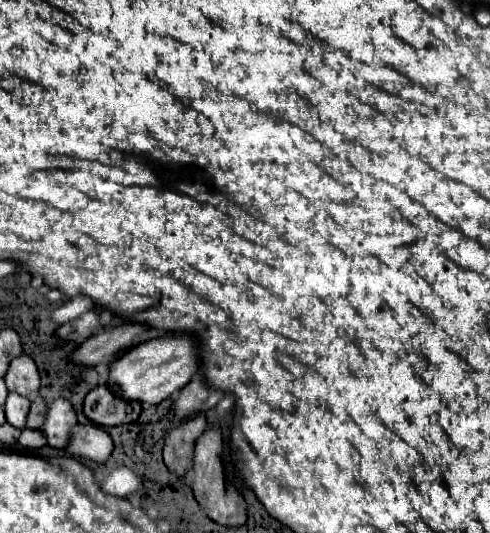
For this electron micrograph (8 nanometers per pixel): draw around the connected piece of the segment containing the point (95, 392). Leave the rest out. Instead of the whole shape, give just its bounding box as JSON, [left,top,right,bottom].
[83,384,141,426]

